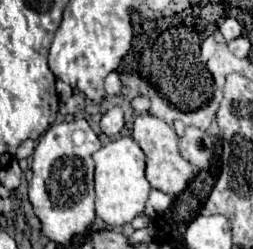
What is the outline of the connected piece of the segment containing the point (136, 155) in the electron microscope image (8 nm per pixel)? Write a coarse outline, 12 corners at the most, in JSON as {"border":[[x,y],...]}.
{"border":[[128,136],[94,160],[95,212],[122,226],[144,212],[144,152]]}

